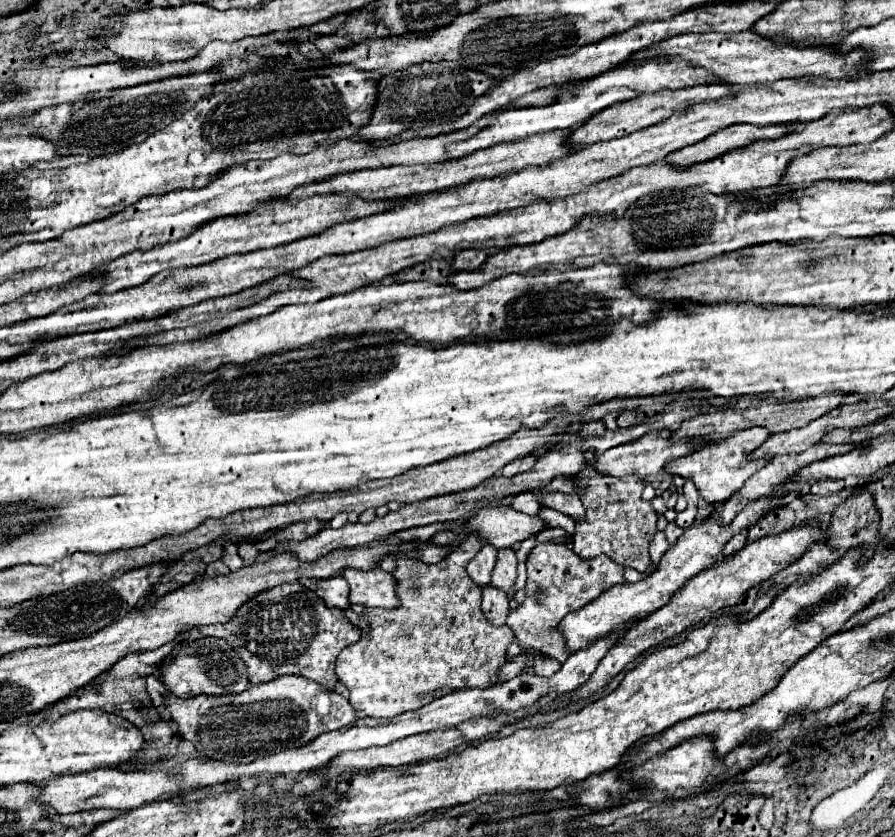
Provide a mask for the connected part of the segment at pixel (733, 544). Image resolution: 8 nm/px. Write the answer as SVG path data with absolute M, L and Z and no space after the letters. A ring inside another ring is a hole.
M737 533L723 549L723 557L733 557L733 553L741 551L747 545L747 533Z

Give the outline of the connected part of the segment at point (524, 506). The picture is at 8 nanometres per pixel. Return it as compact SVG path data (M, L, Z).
M527 491L515 495L515 501L513 501L511 507L515 507L521 513L527 513L527 515L539 513L539 501L537 501L537 497L533 493L527 493Z

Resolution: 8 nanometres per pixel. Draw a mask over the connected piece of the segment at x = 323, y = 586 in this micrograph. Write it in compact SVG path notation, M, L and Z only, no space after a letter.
M341 575L331 577L331 579L307 579L303 581L303 585L315 591L329 607L347 609L351 605L349 603L349 585Z

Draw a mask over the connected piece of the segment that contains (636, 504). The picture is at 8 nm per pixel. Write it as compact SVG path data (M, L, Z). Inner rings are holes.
M586 466L579 477L577 477L579 489L583 493L581 501L587 511L587 517L577 521L575 525L575 535L573 535L573 551L581 559L593 559L597 555L607 555L613 561L617 561L623 567L633 567L637 571L649 569L651 559L649 559L649 543L653 535L657 533L655 521L657 513L653 511L649 501L641 499L643 483L641 479L633 477L609 477L609 475L599 475L595 473L591 466Z

